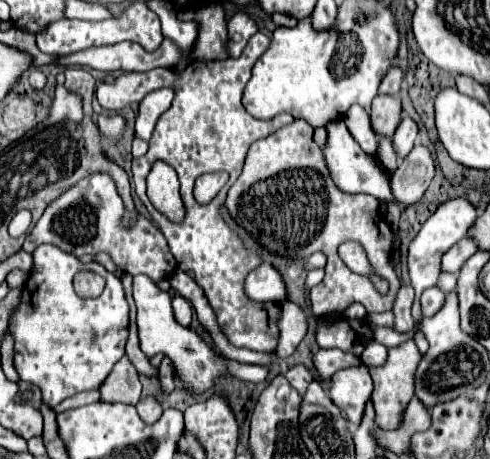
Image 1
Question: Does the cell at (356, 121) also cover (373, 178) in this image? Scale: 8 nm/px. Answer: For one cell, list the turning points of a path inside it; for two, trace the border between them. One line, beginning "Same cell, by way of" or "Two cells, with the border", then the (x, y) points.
Two cells, with the border (343, 116), (349, 132), (357, 140), (358, 145), (366, 153), (375, 156)

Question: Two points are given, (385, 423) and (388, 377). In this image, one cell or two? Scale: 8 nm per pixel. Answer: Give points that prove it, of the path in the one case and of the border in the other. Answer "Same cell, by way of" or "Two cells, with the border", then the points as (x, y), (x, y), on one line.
Same cell, by way of (393, 399)

